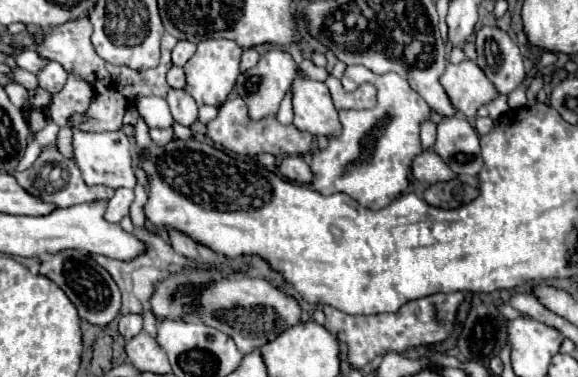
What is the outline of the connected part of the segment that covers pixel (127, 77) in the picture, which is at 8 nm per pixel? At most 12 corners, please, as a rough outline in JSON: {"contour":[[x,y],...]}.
{"contour":[[88,18],[36,40],[38,52],[80,74],[96,96],[80,130],[118,130],[134,98],[166,96],[172,34],[156,68],[102,60]]}

